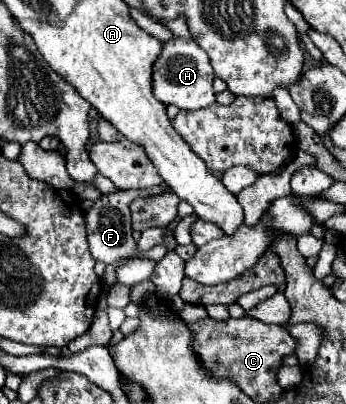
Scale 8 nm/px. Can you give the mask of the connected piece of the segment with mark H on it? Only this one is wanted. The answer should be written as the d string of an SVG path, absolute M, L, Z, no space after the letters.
M171 39L163 43L163 51L153 65L153 93L165 105L177 105L179 109L203 109L215 103L213 93L213 67L209 65L207 53L199 49L199 45L191 39Z

